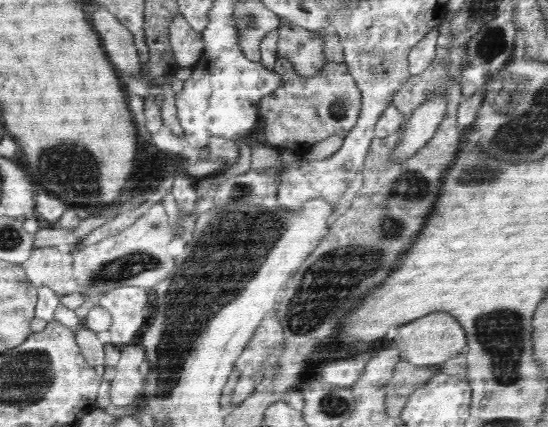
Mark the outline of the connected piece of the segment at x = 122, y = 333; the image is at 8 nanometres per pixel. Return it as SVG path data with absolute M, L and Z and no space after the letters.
M112 285L111 290L99 296L97 301L112 316L108 332L113 345L127 346L137 334L141 334L145 324L143 308L147 306L147 290Z

